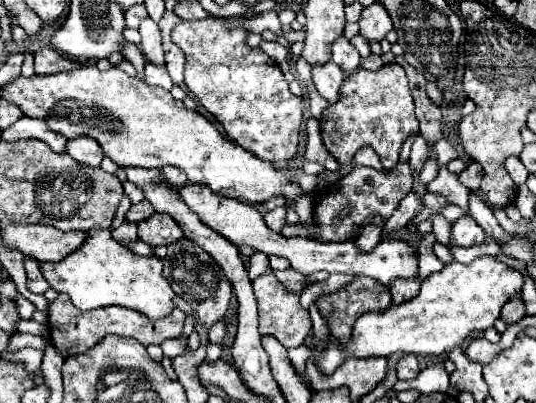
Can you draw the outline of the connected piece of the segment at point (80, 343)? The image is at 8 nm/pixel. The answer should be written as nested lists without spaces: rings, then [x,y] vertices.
[[[59,295],[49,305],[49,335],[53,345],[59,349],[63,359],[73,357],[77,353],[85,353],[93,347],[93,343],[99,343],[105,335],[119,335],[119,337],[133,337],[141,345],[161,345],[165,339],[177,339],[181,337],[185,315],[181,309],[173,309],[173,313],[159,321],[149,321],[145,315],[139,315],[137,311],[125,309],[125,307],[101,307],[93,311],[77,311],[77,307],[71,303],[67,295]]]

